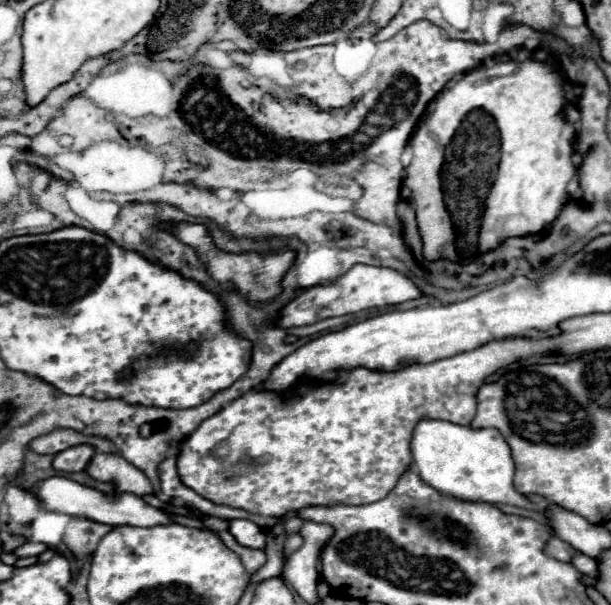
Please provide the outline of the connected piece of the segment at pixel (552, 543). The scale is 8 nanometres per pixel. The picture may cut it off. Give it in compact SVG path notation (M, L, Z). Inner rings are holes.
M553 535L553 537L547 541L547 545L545 545L545 553L547 553L549 557L559 559L559 561L571 561L575 549L573 549L569 543L561 541L557 535Z

